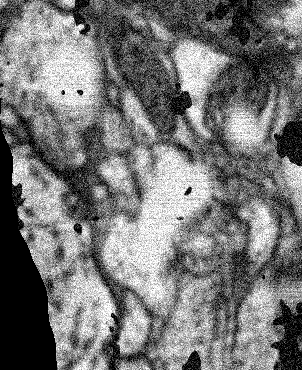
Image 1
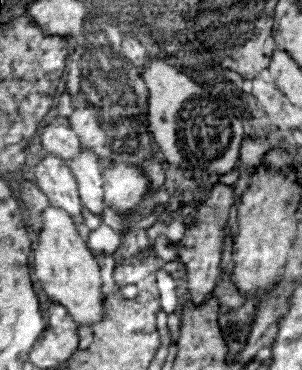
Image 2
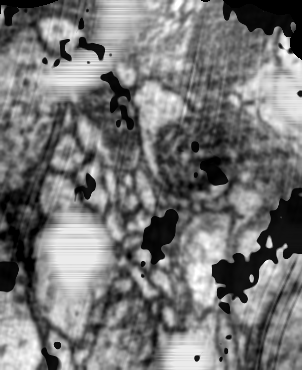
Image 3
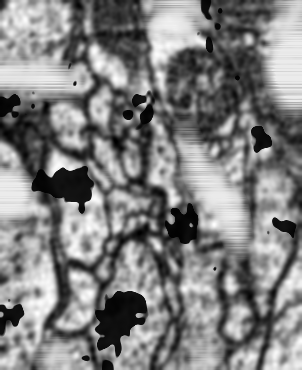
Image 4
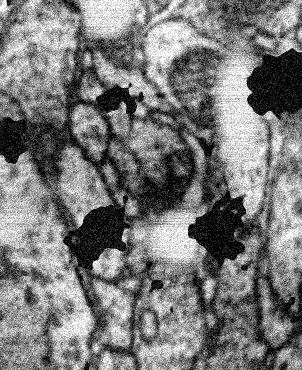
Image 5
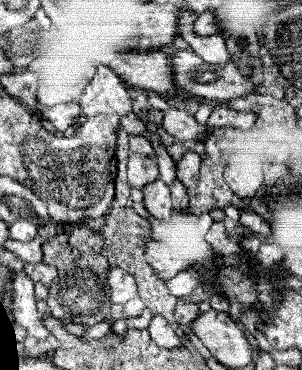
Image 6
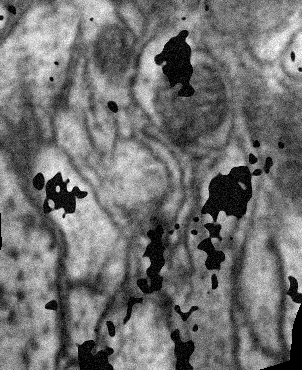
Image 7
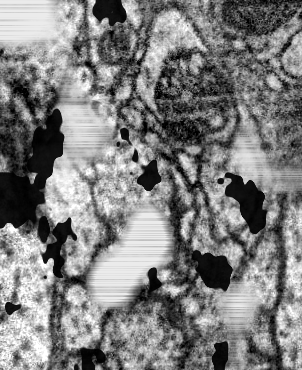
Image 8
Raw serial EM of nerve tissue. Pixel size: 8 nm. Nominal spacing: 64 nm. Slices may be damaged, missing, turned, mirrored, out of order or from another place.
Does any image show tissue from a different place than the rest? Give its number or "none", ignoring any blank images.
6

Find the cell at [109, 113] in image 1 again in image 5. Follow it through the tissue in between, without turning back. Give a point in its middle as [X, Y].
[92, 91]

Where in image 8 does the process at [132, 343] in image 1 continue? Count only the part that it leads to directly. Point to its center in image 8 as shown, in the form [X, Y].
[84, 310]

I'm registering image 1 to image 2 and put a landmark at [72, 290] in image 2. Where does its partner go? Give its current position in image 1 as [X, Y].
[136, 271]

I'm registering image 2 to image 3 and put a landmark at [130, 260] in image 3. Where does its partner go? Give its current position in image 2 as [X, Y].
[131, 240]

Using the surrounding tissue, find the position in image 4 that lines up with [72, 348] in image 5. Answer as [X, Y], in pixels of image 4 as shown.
[26, 336]

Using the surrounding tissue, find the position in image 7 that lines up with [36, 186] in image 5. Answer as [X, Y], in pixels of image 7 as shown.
[21, 198]

